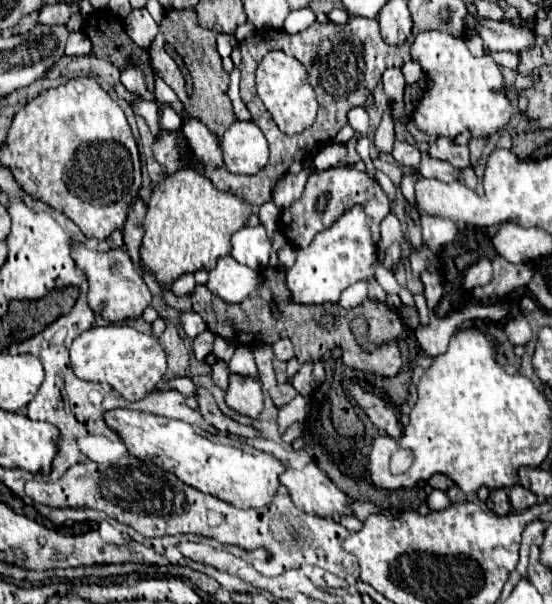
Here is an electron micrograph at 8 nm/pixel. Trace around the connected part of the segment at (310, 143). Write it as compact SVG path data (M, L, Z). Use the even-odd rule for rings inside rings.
M350 18L350 22L344 24L344 26L334 24L334 22L328 22L328 24L314 22L310 28L306 28L302 32L298 32L298 34L288 34L284 30L254 32L252 36L242 40L238 46L242 50L240 96L242 96L244 104L248 106L248 110L252 112L254 122L262 128L268 144L270 144L270 160L268 160L266 168L262 168L260 172L256 172L252 176L226 172L222 148L218 143L217 137L198 118L184 120L182 132L184 132L186 140L192 142L192 128L194 128L194 144L190 144L190 148L198 156L198 160L204 162L204 166L206 166L204 176L210 178L212 184L218 190L234 192L240 198L244 198L246 202L256 204L256 206L260 206L266 200L270 200L274 184L288 172L288 168L290 168L290 164L294 160L302 162L322 142L332 142L334 140L338 130L348 124L348 118L346 118L348 110L352 106L360 106L360 104L366 102L370 92L382 80L382 74L384 74L384 70L388 66L402 66L404 62L410 60L410 42L406 42L404 46L386 44L382 40L382 36L380 36L378 20L370 20L370 18ZM270 50L282 50L288 56L298 58L306 66L306 70L310 74L310 84L312 84L312 88L314 88L314 92L318 96L320 108L318 108L316 122L312 124L312 128L308 128L306 132L300 132L298 136L286 136L284 132L278 132L276 122L272 120L270 114L266 114L266 106L256 96L256 84L254 84L256 66L262 60L262 56L266 52L270 52Z

